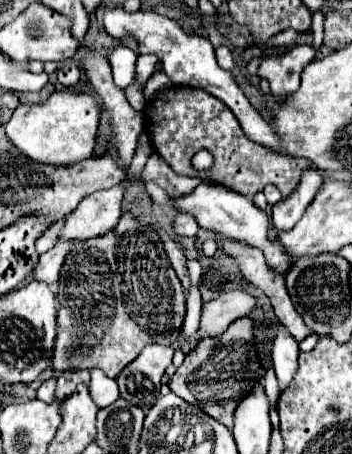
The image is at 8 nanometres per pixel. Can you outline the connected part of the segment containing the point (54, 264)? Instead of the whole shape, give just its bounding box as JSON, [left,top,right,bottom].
[33,241,75,285]

